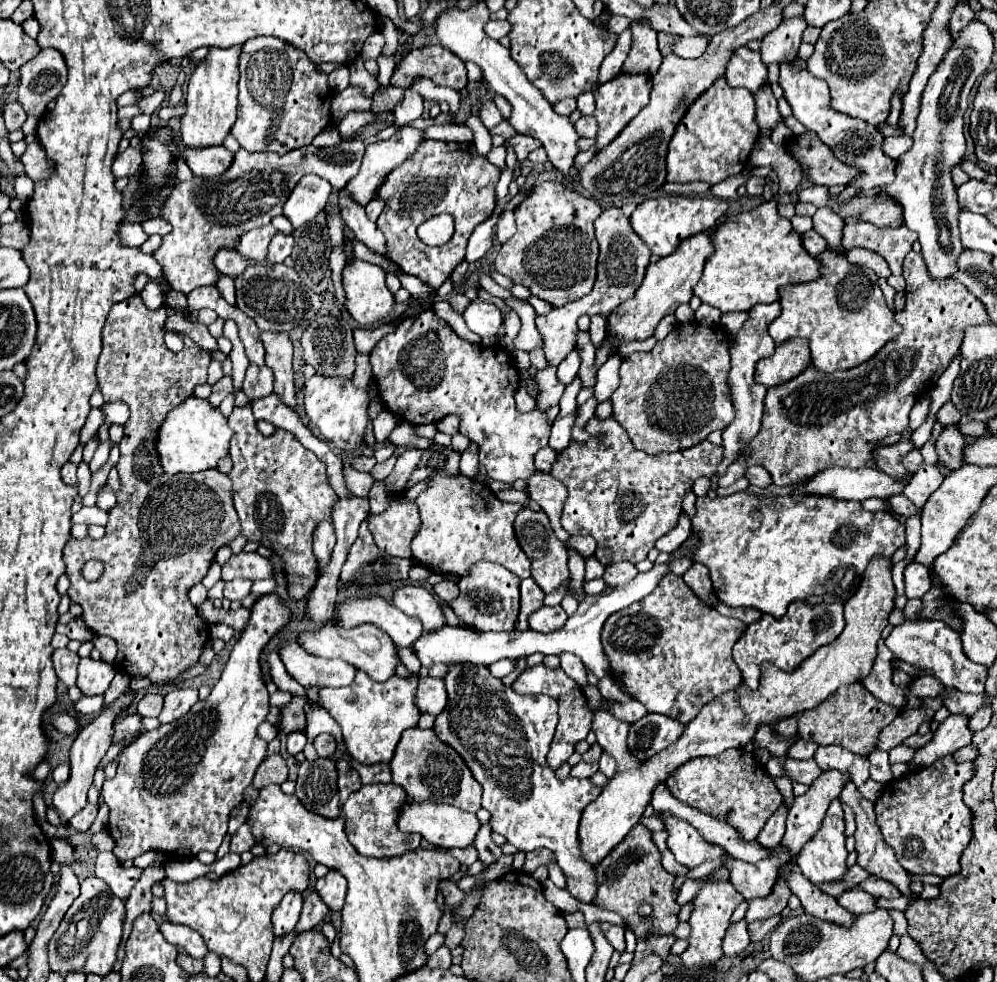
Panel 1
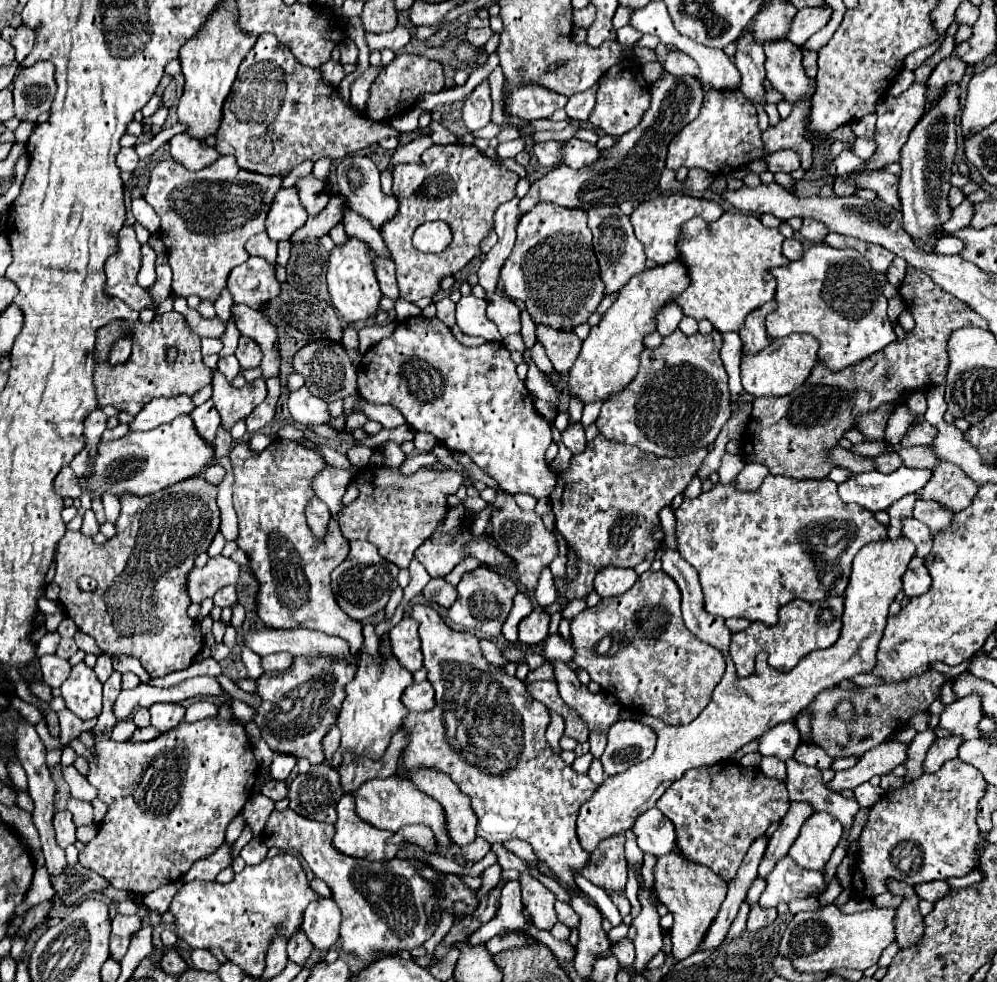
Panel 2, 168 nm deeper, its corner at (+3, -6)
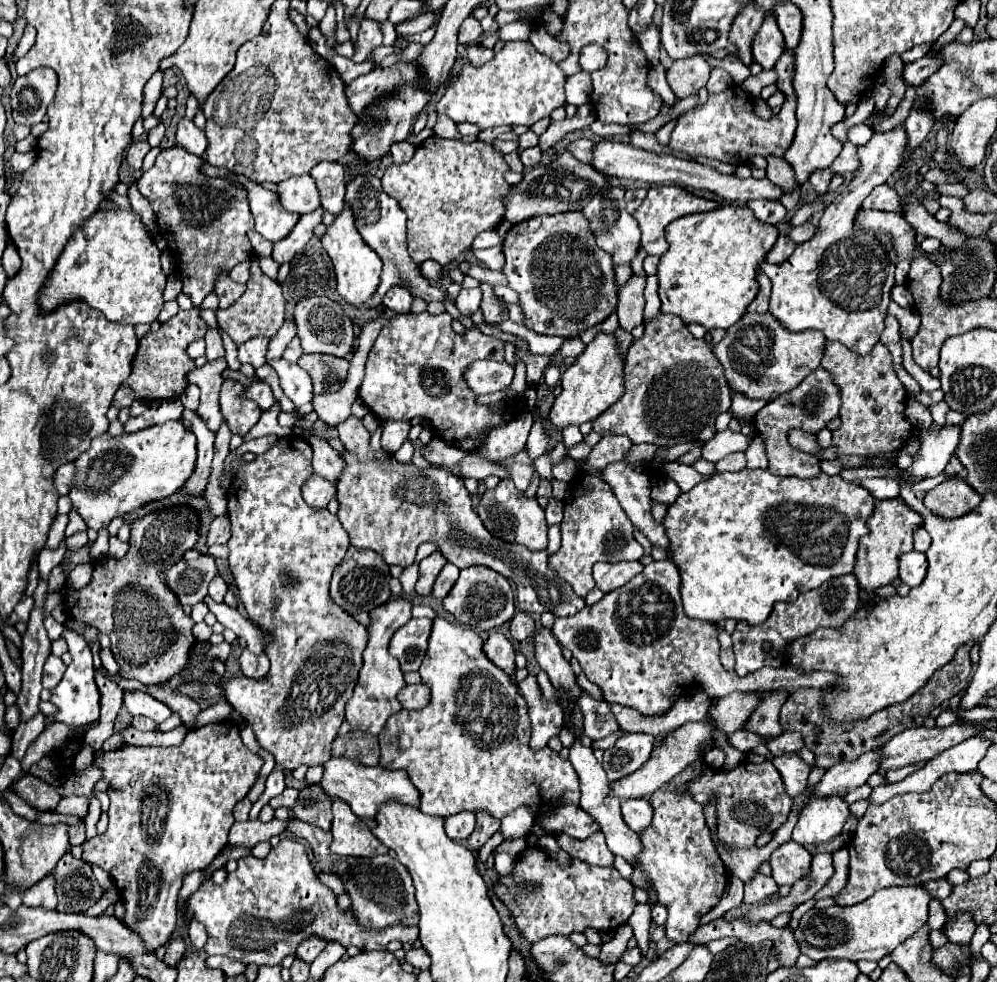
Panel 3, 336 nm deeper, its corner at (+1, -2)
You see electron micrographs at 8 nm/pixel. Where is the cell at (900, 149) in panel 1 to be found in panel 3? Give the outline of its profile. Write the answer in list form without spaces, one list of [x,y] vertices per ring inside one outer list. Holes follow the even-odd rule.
[[[863,123],[853,125],[853,127],[847,131],[847,137],[849,137],[849,141],[851,141],[853,145],[865,145],[865,143],[869,143],[869,137],[871,137],[871,135],[873,135],[873,129],[867,127],[867,125],[863,125]]]

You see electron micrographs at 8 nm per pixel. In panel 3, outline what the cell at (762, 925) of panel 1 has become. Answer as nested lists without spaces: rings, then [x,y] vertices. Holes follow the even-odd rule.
[[[757,873],[757,877],[753,881],[745,883],[743,903],[745,905],[757,905],[757,903],[763,903],[765,899],[771,899],[777,893],[779,893],[779,885],[771,877],[765,877],[765,875]]]

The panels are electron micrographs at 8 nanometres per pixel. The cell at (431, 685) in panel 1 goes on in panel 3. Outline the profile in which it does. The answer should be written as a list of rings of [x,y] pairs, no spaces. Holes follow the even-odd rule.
[[[425,683],[407,685],[401,689],[397,699],[405,709],[423,709],[431,699],[431,689]]]

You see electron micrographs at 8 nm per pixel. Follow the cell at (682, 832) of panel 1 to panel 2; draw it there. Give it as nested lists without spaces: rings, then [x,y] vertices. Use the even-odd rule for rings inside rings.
[[[649,809],[647,813],[641,813],[635,819],[635,825],[631,829],[637,837],[637,845],[643,853],[651,853],[655,857],[671,853],[675,847],[675,831],[671,821],[657,809]]]

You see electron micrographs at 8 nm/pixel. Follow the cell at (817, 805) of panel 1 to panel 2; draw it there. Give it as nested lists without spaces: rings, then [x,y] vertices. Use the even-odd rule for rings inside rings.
[[[885,741],[875,749],[869,749],[855,767],[835,773],[833,781],[829,783],[829,789],[831,791],[855,789],[857,785],[869,781],[875,775],[891,773],[897,765],[903,765],[905,761],[907,761],[907,743]]]

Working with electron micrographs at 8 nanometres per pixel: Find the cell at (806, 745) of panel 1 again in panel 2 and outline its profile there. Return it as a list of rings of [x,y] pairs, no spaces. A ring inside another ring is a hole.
[[[787,721],[787,723],[775,725],[775,729],[769,729],[757,741],[759,741],[761,755],[773,755],[773,757],[779,757],[781,761],[787,761],[793,757],[797,745],[801,743],[801,737],[795,725]]]

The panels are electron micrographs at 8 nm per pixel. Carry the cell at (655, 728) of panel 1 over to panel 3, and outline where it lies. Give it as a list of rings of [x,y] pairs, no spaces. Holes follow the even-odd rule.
[[[623,733],[617,743],[605,751],[603,769],[609,781],[617,781],[639,769],[653,751],[655,737],[649,733]]]

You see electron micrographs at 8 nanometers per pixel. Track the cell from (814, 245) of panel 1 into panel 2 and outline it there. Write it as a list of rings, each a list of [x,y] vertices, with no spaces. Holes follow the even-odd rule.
[[[785,239],[783,243],[783,255],[789,259],[789,261],[797,261],[801,255],[803,255],[803,247],[797,239]]]

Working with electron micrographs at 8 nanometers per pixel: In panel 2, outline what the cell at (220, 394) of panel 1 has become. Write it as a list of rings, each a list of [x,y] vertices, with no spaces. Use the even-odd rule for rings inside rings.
[[[205,401],[203,405],[195,407],[191,413],[193,417],[193,425],[197,429],[197,433],[203,435],[203,439],[207,439],[207,445],[211,445],[215,449],[215,435],[217,435],[217,427],[221,423],[221,417],[213,405],[213,401]]]

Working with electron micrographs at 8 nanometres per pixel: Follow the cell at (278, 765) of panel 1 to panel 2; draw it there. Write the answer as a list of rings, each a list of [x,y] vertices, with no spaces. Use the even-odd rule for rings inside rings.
[[[269,781],[265,785],[261,785],[261,793],[267,795],[273,801],[281,801],[287,797],[287,785],[285,783],[277,783],[277,781]]]

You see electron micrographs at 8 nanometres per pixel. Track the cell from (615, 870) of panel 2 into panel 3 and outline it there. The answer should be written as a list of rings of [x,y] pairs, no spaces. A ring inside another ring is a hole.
[[[601,831],[593,833],[593,837],[587,837],[585,841],[577,841],[573,837],[567,837],[565,833],[559,833],[555,839],[561,845],[561,849],[565,849],[571,857],[577,857],[589,865],[613,867],[615,855],[609,851],[605,843],[605,835]]]

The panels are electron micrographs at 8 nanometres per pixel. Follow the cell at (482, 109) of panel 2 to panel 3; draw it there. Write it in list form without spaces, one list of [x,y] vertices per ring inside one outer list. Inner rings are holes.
[[[467,47],[467,55],[469,55],[473,67],[481,67],[493,59],[493,51],[481,49],[481,47]]]

